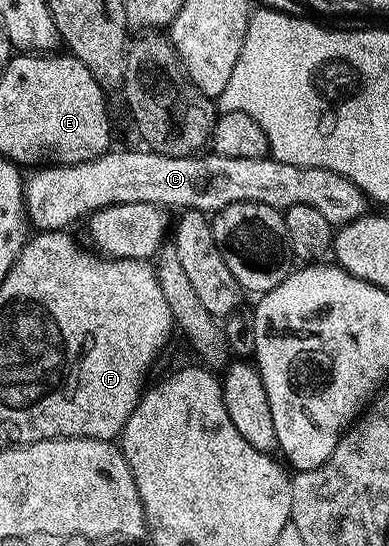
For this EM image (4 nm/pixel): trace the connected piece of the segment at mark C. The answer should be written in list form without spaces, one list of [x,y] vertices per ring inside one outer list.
[[[105,151],[100,157],[83,163],[67,163],[44,167],[35,175],[27,174],[24,179],[24,206],[26,217],[35,223],[38,231],[65,231],[73,228],[77,219],[85,220],[94,212],[106,206],[124,205],[126,202],[154,203],[167,209],[193,209],[207,213],[223,211],[233,203],[252,201],[269,207],[285,209],[292,205],[312,205],[334,228],[343,227],[345,223],[356,221],[367,214],[368,200],[365,193],[352,181],[340,177],[326,169],[312,169],[300,165],[288,165],[276,161],[273,157],[249,159],[248,157],[224,157],[213,153],[199,153],[188,157],[168,157],[157,155],[155,151]]]

